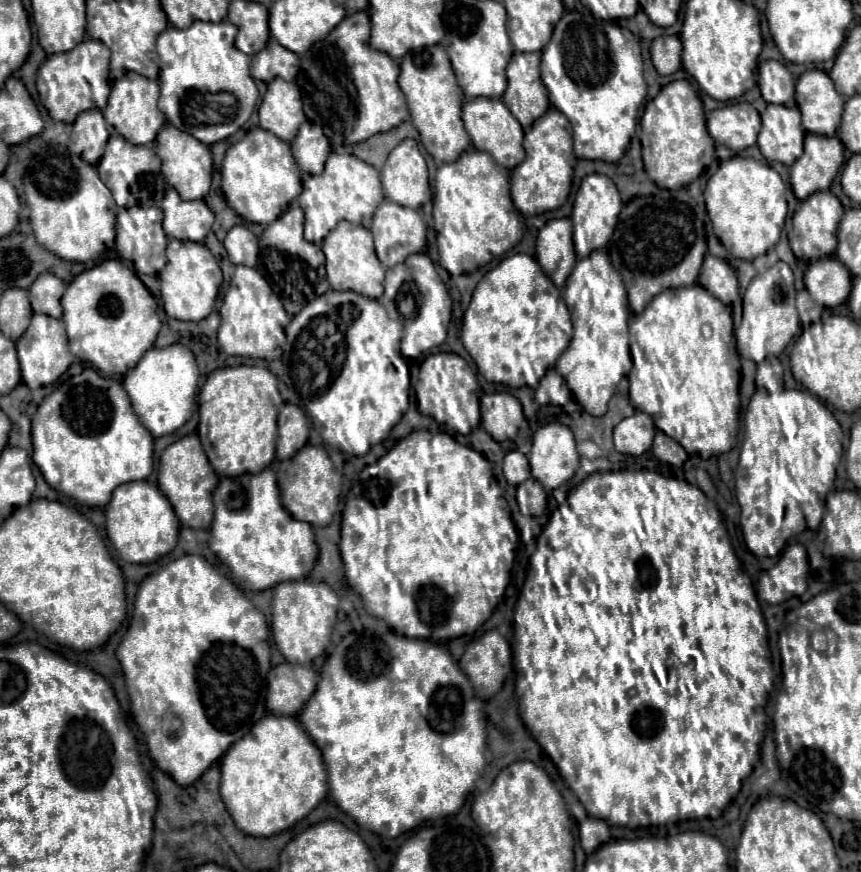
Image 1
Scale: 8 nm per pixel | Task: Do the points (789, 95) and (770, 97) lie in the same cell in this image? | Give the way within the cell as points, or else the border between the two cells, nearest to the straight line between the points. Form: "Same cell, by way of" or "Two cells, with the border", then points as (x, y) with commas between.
Same cell, by way of (779, 97)

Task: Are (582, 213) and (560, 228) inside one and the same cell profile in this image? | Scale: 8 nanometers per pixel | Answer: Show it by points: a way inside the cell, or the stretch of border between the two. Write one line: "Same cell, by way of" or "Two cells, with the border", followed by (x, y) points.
Two cells, with the border (570, 218), (570, 220), (572, 221), (573, 228), (573, 243), (576, 251), (576, 256), (578, 258)

